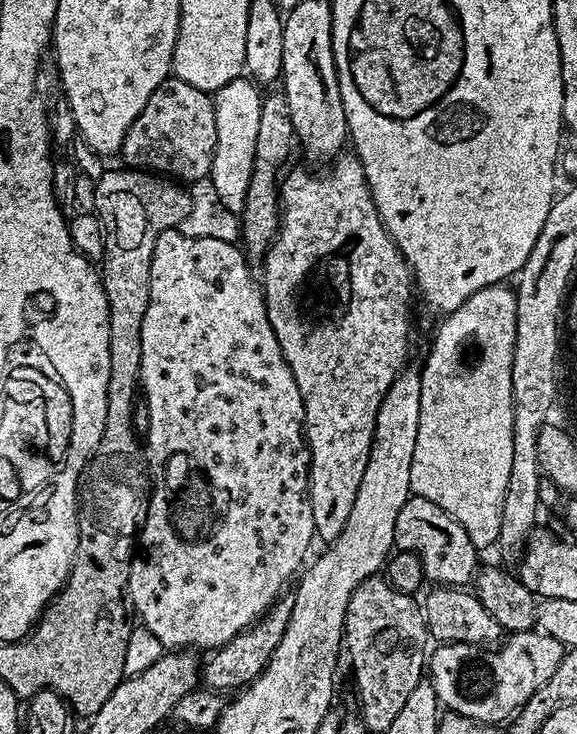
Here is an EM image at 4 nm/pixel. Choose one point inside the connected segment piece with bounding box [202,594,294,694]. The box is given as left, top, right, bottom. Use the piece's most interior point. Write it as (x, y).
(237, 663)

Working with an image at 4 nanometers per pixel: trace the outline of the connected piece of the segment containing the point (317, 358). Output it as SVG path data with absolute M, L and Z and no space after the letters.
M341 154L325 168L328 168L325 172L307 172L304 168L296 168L289 176L287 173L283 177L280 185L282 205L280 230L262 257L264 263L262 291L270 326L278 338L278 346L282 350L284 361L290 366L294 374L294 382L298 382L298 390L304 399L304 439L308 442L308 452L312 456L312 467L308 474L308 497L310 510L314 510L316 536L324 539L324 542L331 542L338 538L338 534L342 534L342 526L346 526L346 518L350 518L350 509L354 507L354 494L358 494L358 486L362 486L362 474L366 474L366 462L370 458L376 419L382 400L386 398L396 377L405 371L407 365L404 363L408 360L408 335L412 332L414 277L408 259L400 253L378 214L360 159L355 154Z

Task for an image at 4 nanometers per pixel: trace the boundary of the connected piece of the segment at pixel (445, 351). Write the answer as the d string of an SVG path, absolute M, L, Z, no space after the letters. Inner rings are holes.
M508 286L483 288L478 290L478 294L466 298L466 302L462 302L462 306L458 306L458 310L447 313L441 320L444 321L437 328L436 337L432 340L432 349L428 352L426 368L422 368L420 372L423 382L422 414L418 418L418 442L414 442L414 462L410 466L410 486L415 495L442 506L442 510L446 510L446 514L453 516L462 526L462 530L466 530L466 534L474 547L478 550L484 550L484 548L488 547L491 549L498 538L500 519L502 518L502 502L506 494L506 482L510 482L510 462L514 458L514 438L512 437L512 431L514 430L514 414L512 413L512 355L516 345L516 293ZM468 344L473 344L476 347L476 361L473 364L467 364L464 361L464 351L467 350Z

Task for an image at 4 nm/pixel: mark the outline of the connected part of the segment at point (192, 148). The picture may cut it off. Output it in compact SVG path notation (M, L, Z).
M169 78L150 94L142 114L134 118L119 155L124 156L129 169L159 174L176 182L191 182L209 175L217 138L213 97L190 86L190 82Z

